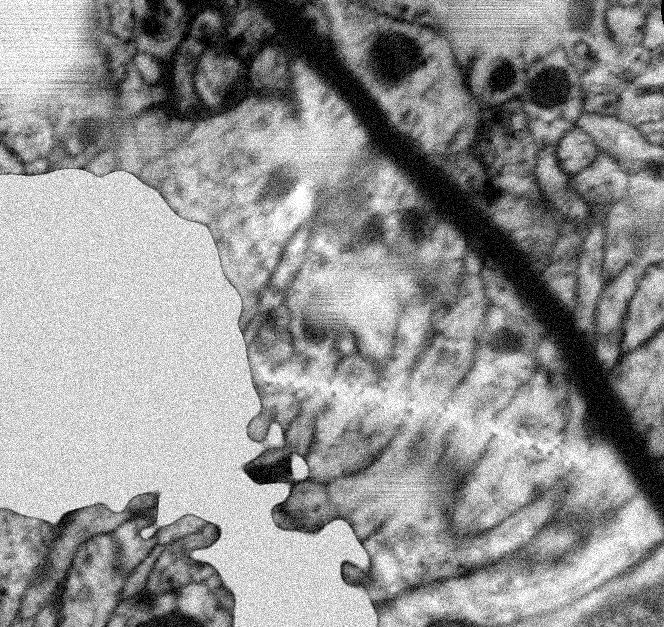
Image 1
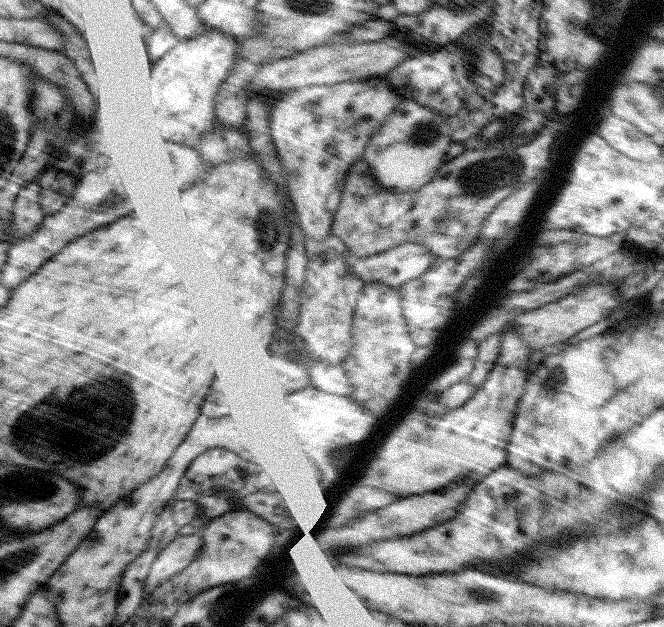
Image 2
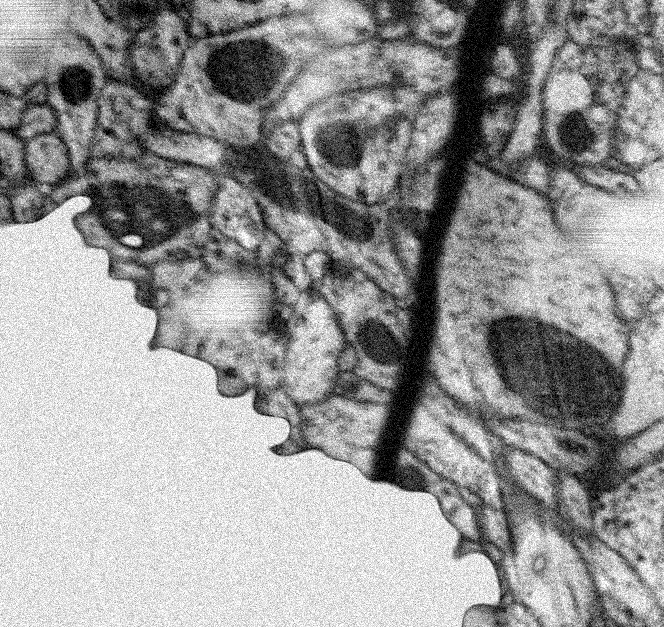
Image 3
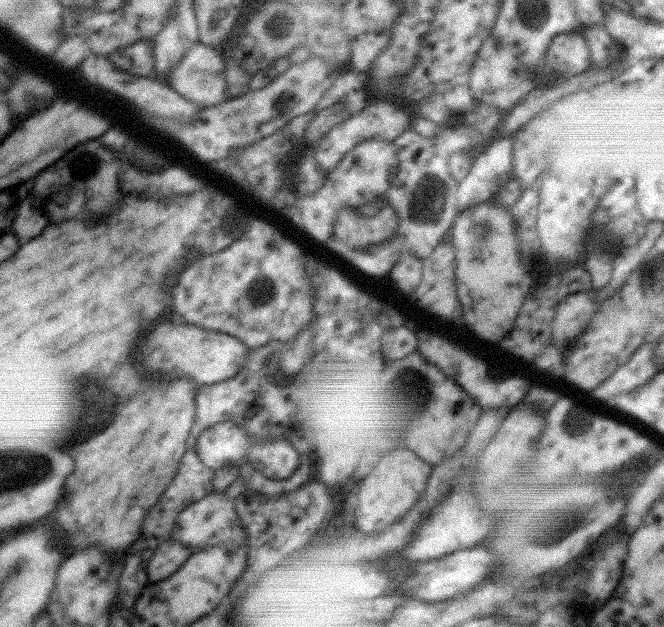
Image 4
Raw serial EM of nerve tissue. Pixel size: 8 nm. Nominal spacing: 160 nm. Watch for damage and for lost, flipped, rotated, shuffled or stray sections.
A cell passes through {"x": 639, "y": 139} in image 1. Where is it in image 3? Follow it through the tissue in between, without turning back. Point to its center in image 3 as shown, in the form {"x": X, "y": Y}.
{"x": 37, "y": 120}

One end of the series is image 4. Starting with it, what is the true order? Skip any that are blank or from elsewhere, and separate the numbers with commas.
4, 2, 3, 1

